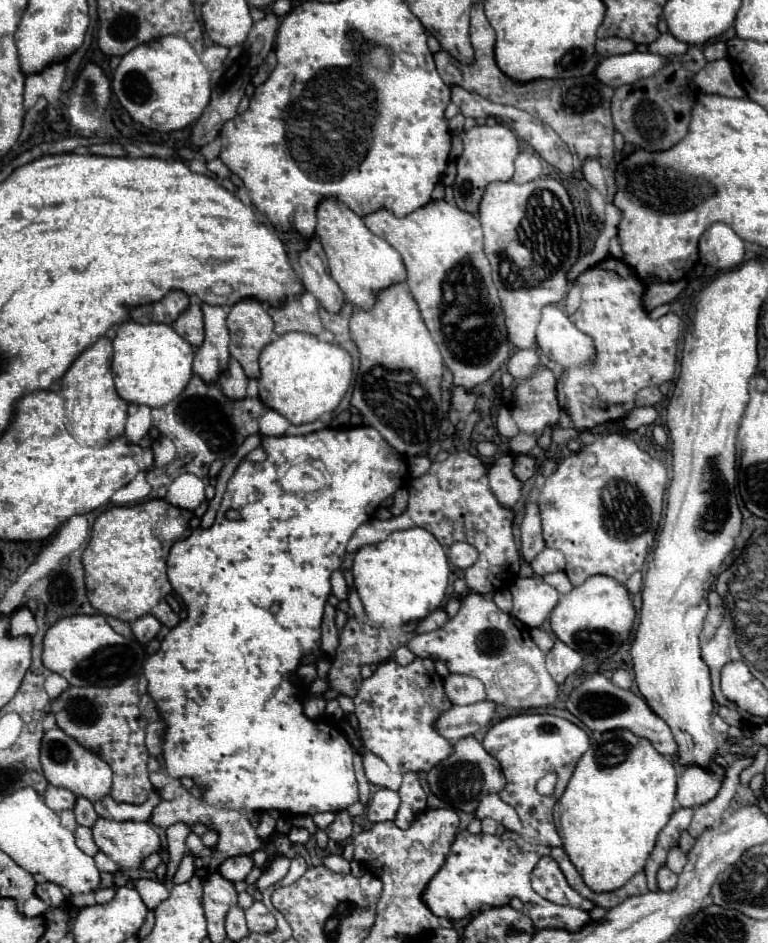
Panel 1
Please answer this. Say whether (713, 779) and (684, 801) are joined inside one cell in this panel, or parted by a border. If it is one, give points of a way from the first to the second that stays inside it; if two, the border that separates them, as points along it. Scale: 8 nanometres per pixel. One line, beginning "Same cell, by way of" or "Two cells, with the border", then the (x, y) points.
Same cell, by way of (696, 785)

